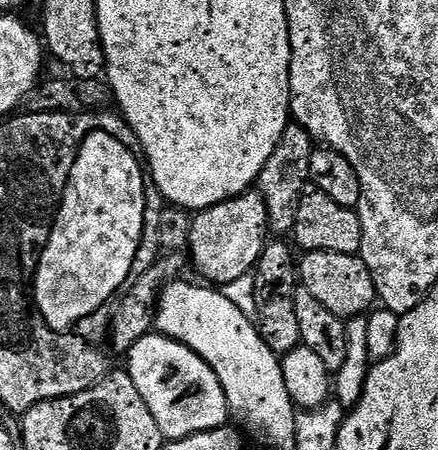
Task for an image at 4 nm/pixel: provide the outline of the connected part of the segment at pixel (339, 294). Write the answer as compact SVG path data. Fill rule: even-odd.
M328 251L306 252L297 263L297 279L302 287L313 293L313 297L317 297L317 301L321 301L321 305L325 305L325 309L329 309L329 313L344 321L366 316L377 303L373 277L365 261L358 255Z

